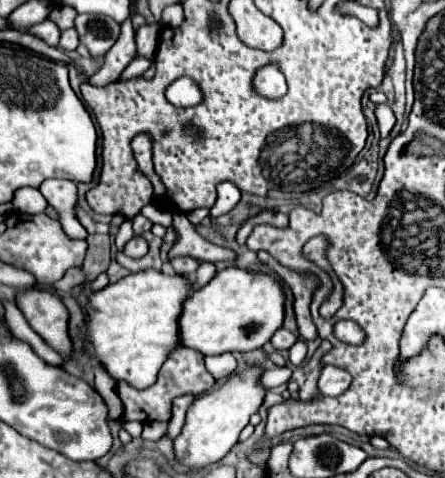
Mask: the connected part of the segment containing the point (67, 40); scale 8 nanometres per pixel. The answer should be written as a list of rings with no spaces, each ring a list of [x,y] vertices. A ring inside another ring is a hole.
[[[76,28],[64,30],[62,38],[60,38],[60,48],[62,50],[76,50],[76,46],[78,46],[78,32],[76,32]]]

